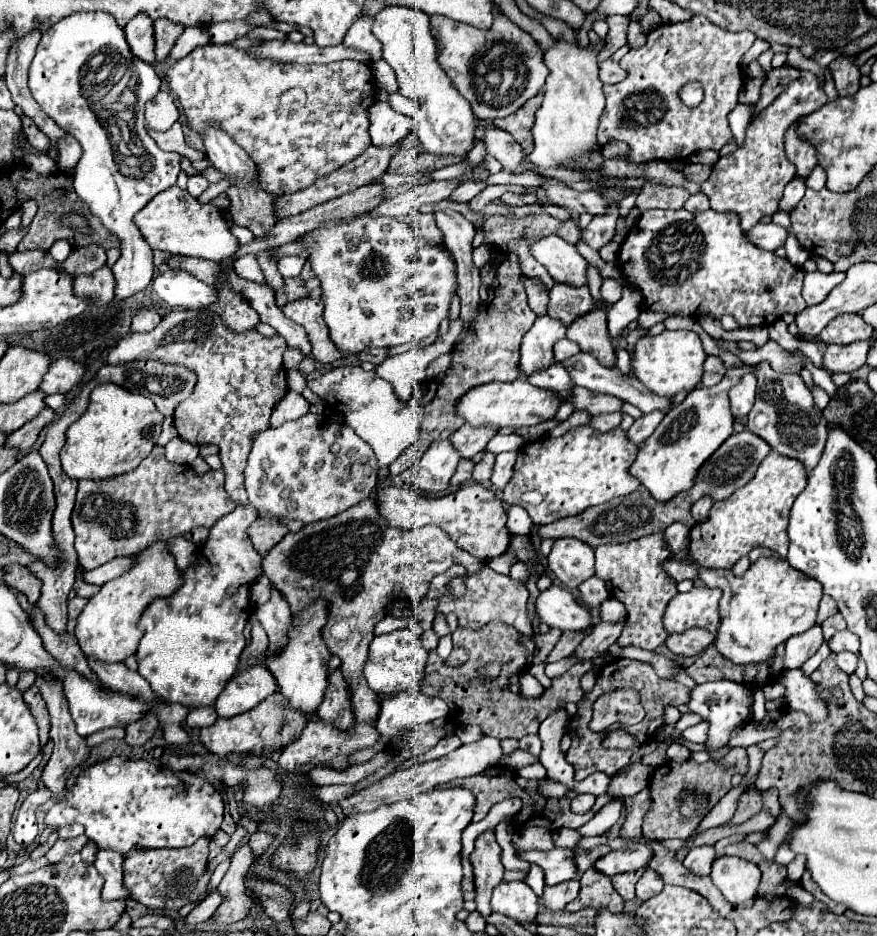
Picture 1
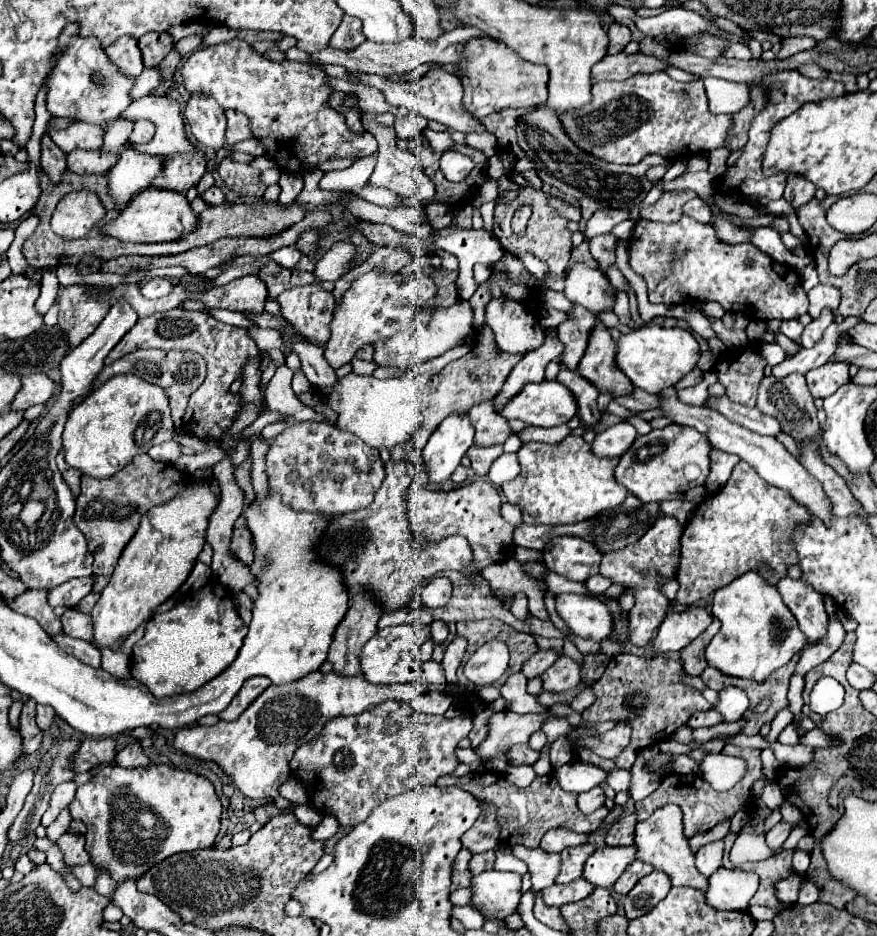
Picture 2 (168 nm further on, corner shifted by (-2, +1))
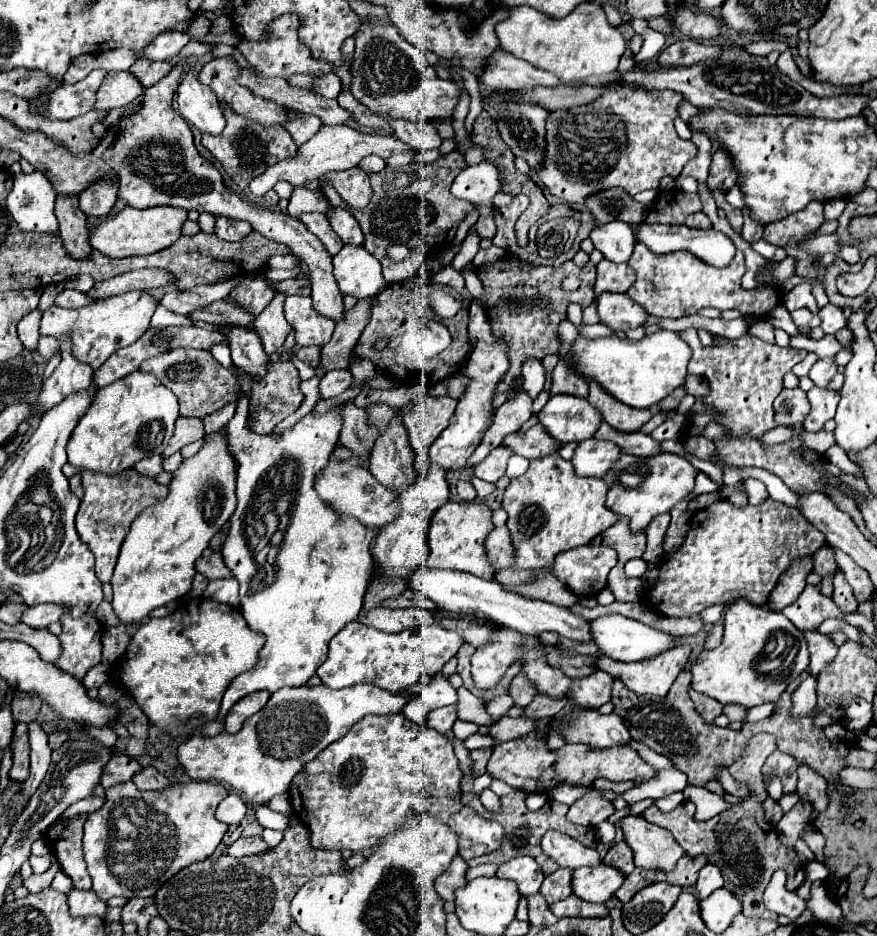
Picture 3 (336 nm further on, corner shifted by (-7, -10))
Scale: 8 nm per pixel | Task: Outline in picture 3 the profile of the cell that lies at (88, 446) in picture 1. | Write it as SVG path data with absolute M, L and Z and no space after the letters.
M132 372L126 378L98 390L96 400L72 430L68 442L68 462L80 470L116 476L152 454L162 454L172 438L176 418L176 396L152 374Z

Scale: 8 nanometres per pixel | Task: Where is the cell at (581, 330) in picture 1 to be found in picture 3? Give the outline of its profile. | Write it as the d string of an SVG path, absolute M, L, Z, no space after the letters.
M590 384L588 402L592 402L596 410L600 410L600 414L612 428L622 432L636 432L644 422L648 422L654 416L652 408L632 408L616 400L614 396L608 396L608 392L600 388L600 384Z

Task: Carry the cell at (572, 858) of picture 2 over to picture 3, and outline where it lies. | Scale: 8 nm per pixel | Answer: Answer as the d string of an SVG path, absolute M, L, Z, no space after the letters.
M558 868L554 874L546 876L546 880L542 882L540 894L546 898L548 904L568 898L572 894L572 870Z

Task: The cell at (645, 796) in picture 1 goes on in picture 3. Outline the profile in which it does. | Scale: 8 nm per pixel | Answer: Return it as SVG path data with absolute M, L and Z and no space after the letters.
M624 840L612 844L612 848L608 850L608 854L604 856L604 862L622 870L624 874L630 874L634 870L634 854L632 848L628 848L628 844L624 844Z

